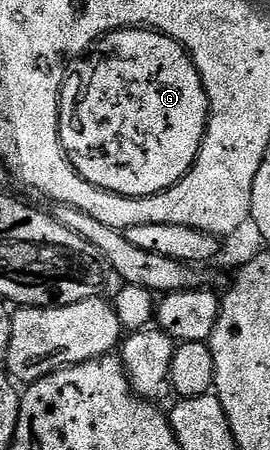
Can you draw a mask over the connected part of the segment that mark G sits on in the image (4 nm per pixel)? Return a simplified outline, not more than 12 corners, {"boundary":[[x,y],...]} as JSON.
{"boundary":[[108,33],[60,97],[82,178],[156,196],[196,165],[201,65]]}

